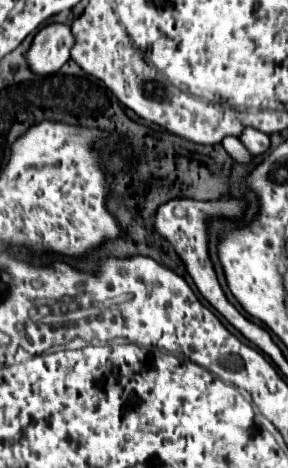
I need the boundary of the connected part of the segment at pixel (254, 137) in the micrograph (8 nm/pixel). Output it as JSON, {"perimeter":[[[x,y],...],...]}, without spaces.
{"perimeter":[[[246,128],[246,130],[240,134],[240,142],[242,142],[242,144],[248,148],[248,152],[254,154],[254,156],[266,152],[268,146],[270,146],[268,134],[258,132],[256,128]]]}

